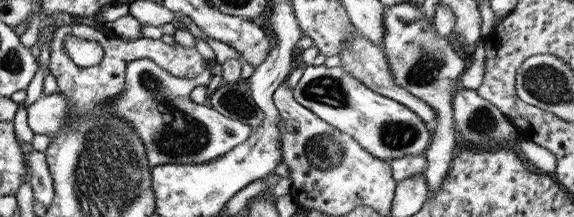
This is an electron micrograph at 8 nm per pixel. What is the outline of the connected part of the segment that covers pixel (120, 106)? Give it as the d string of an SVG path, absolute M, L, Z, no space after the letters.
M139 58L126 63L122 94L118 94L112 102L94 106L84 115L96 117L102 113L112 113L120 119L126 119L142 141L150 168L167 162L175 165L204 164L224 156L234 146L244 142L252 127L226 118L213 108L194 104L190 100L190 91L196 84L196 80L176 78L151 60Z

